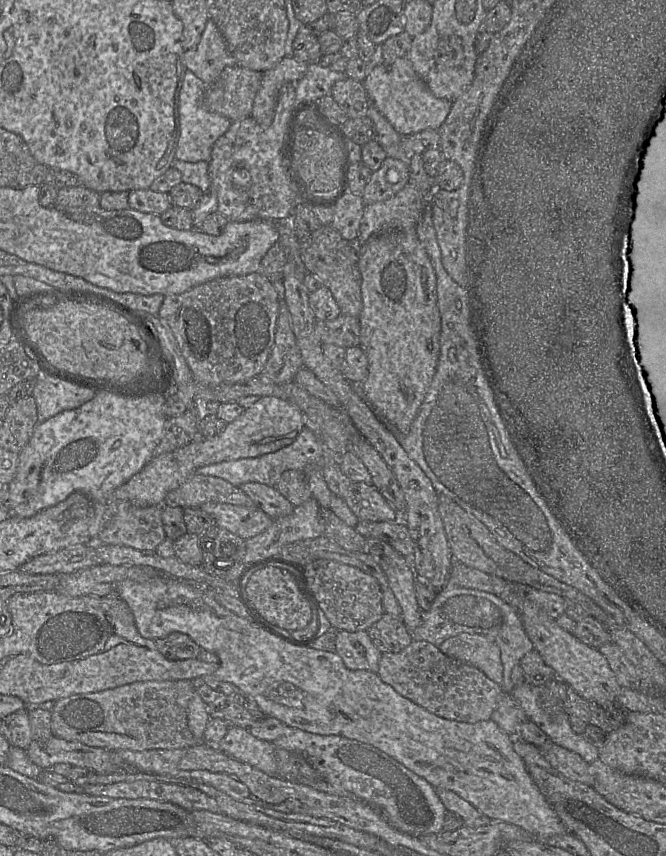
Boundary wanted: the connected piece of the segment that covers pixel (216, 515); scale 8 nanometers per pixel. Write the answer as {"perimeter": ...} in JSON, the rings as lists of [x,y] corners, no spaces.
{"perimeter":[[[207,502],[199,507],[215,519],[216,525],[246,540],[266,530],[273,520],[259,507]]]}

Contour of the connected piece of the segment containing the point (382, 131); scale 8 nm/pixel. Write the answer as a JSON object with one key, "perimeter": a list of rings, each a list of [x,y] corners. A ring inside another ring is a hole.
{"perimeter":[[[371,102],[367,116],[371,119],[374,125],[374,139],[382,146],[387,157],[408,161],[407,163],[409,165],[409,156],[412,155],[403,152],[401,147],[402,136],[400,136],[389,121]]]}

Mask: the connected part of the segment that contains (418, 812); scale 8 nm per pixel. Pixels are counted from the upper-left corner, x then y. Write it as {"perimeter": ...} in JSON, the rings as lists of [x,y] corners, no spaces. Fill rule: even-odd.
{"perimeter":[[[298,728],[288,729],[288,733],[272,743],[276,748],[302,755],[320,777],[336,789],[336,793],[330,794],[350,795],[370,805],[379,811],[388,823],[397,830],[416,838],[443,831],[447,809],[439,799],[437,789],[378,748],[340,735],[319,735]]]}

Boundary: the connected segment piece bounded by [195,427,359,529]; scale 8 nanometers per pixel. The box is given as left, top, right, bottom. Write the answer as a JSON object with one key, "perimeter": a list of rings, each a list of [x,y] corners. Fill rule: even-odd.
{"perimeter":[[[304,427],[293,443],[275,452],[254,458],[229,460],[202,466],[196,470],[195,474],[222,478],[236,487],[247,482],[258,482],[275,487],[284,471],[304,471],[312,497],[318,501],[319,505],[331,511],[346,525],[355,529],[355,526],[359,522],[358,518],[350,511],[344,499],[329,490],[323,479],[321,469],[325,464],[325,454],[327,454],[327,451],[320,438],[313,431]]]}

